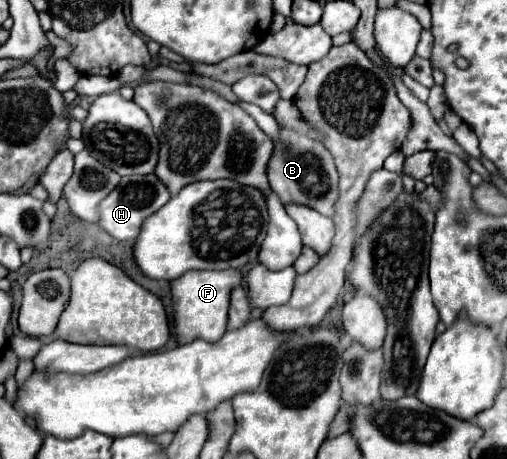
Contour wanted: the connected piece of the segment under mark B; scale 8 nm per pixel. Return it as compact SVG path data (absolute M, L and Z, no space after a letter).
M280 130L280 142L274 146L270 164L270 186L280 196L282 204L302 204L314 208L322 216L334 216L334 204L338 200L338 170L334 166L332 154L318 142L306 136Z

